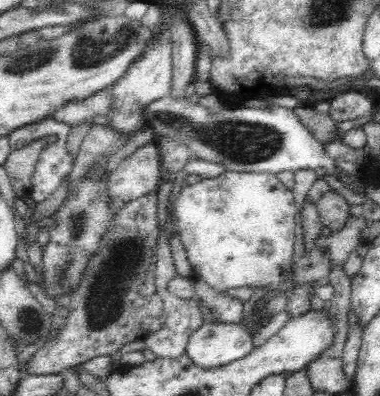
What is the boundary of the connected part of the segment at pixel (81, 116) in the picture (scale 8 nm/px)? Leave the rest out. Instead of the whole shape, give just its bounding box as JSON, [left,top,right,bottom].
[50,86,113,126]

